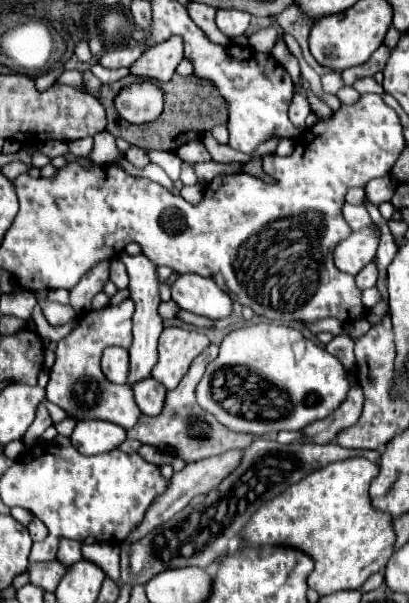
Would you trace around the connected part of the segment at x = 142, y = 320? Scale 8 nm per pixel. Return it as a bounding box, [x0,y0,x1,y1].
[119,253,163,383]

